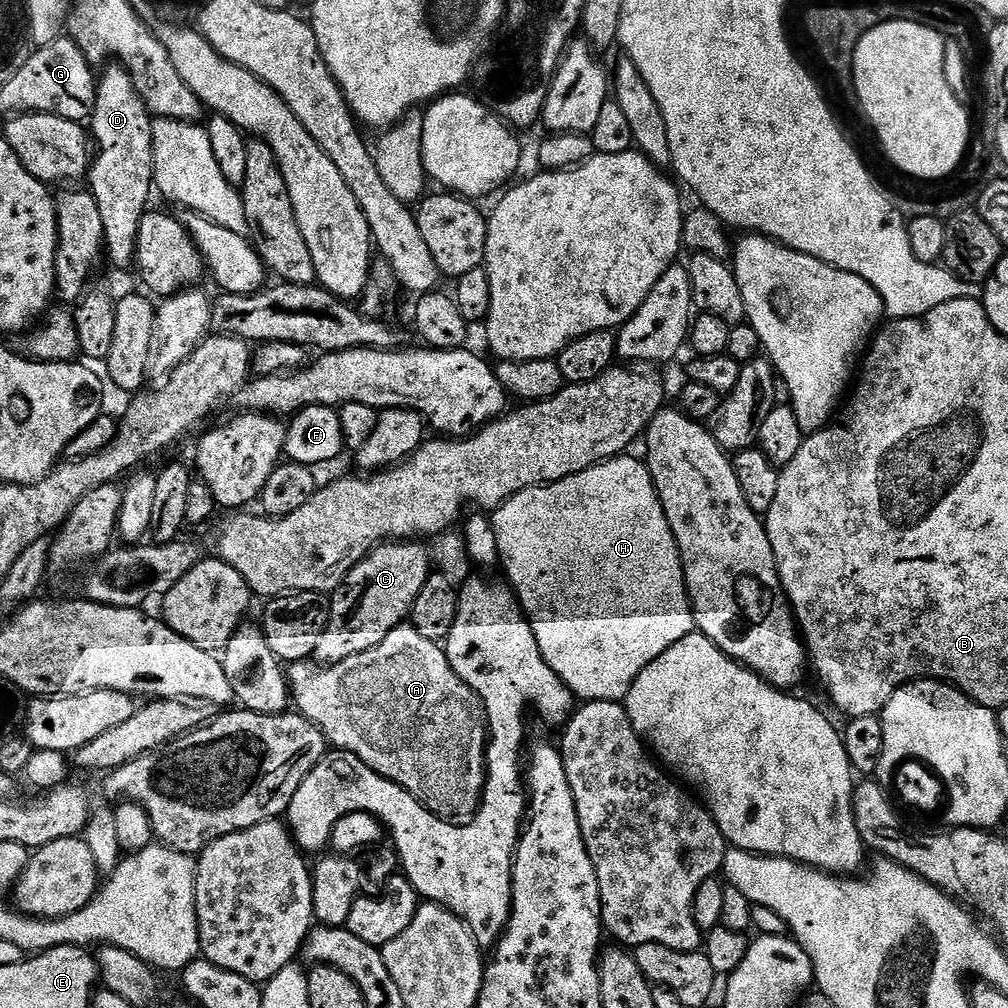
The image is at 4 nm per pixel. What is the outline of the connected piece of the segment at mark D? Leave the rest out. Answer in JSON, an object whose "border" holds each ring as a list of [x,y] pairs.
{"border":[[[109,63],[96,81],[96,101],[90,117],[94,155],[90,160],[86,184],[94,202],[98,202],[102,217],[106,260],[116,268],[131,269],[135,265],[138,226],[145,212],[149,211],[148,199],[154,196],[153,119],[152,113],[134,90],[130,74],[119,64]]]}

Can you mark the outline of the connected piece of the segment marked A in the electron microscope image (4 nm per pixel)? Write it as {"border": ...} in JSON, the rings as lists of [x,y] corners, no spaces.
{"border":[[[401,626],[390,630],[390,634],[386,634],[386,638],[382,638],[382,642],[378,642],[378,646],[374,646],[362,654],[354,654],[354,658],[346,658],[342,662],[327,666],[313,666],[308,662],[296,662],[287,669],[286,675],[295,711],[299,712],[301,716],[305,716],[310,722],[314,722],[314,726],[318,726],[318,730],[322,730],[322,734],[333,749],[354,754],[362,762],[366,762],[366,766],[370,766],[370,770],[374,770],[382,778],[406,789],[423,808],[430,810],[440,820],[467,822],[475,816],[476,811],[480,809],[480,800],[484,796],[484,784],[488,781],[488,741],[490,739],[488,715],[484,709],[482,698],[478,698],[478,694],[474,694],[474,690],[470,690],[470,686],[466,686],[466,682],[462,682],[462,678],[458,678],[458,674],[454,674],[448,661],[447,651],[437,641],[422,638],[422,634],[418,634],[418,630],[414,630],[411,626]]]}

